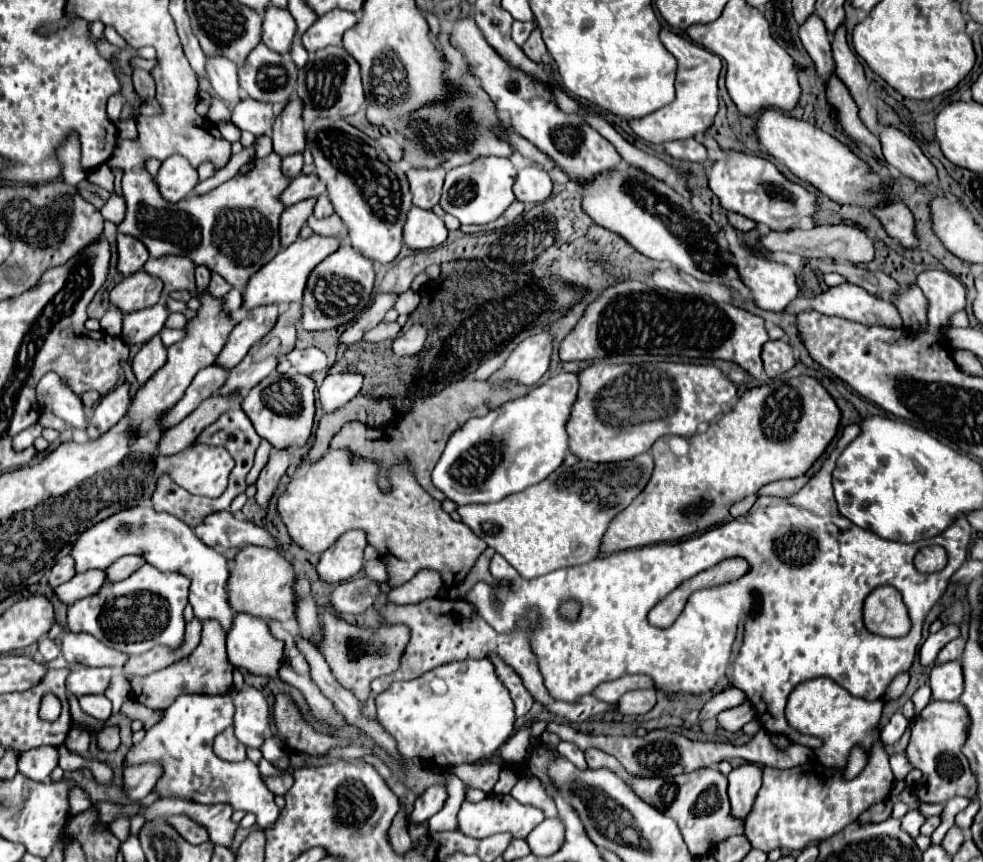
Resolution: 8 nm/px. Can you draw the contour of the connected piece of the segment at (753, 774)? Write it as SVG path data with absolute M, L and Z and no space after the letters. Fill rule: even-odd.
M744 763L732 769L728 781L730 781L728 795L732 803L732 815L746 819L762 785L762 769L754 763Z

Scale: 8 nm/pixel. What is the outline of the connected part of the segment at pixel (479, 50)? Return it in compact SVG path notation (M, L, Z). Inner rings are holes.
M474 17L454 23L452 43L466 55L470 69L480 79L482 89L496 103L500 119L510 123L510 127L534 143L534 147L540 147L544 155L550 155L556 169L560 169L572 183L582 187L590 179L606 175L606 171L614 171L620 165L620 155L604 137L600 137L592 127L584 125L576 115L564 115L544 85L534 83L534 79L510 67L504 59L500 59L500 55L496 55L496 51L484 41L478 25L474 23Z

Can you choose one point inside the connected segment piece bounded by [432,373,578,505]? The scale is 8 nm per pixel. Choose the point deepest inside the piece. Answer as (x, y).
(519, 443)

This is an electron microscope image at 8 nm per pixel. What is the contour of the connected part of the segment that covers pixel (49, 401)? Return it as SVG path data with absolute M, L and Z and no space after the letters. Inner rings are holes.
M46 373L36 386L38 401L44 405L44 409L50 409L56 417L72 425L74 429L86 431L88 421L84 415L84 405L78 395L74 395L68 387L62 385L60 377L56 373Z

